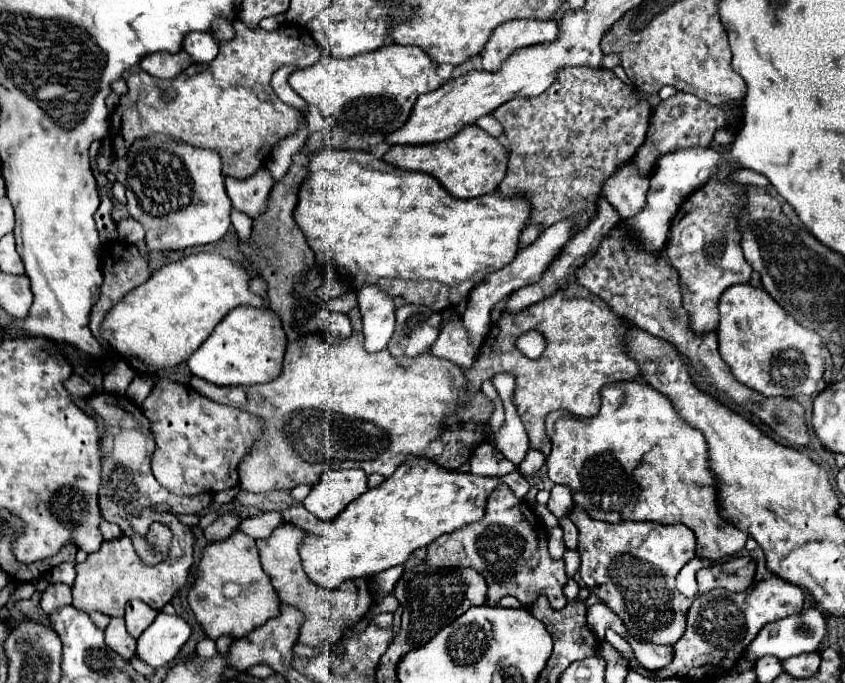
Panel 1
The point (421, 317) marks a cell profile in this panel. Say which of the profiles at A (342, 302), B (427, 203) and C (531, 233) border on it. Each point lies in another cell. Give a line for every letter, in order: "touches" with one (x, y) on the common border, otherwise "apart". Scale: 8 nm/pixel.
A: apart
B: touches (424, 305)
C: apart

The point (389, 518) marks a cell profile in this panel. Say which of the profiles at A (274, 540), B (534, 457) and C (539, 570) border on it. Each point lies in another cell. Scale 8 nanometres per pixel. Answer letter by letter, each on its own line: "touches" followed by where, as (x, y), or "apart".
A: touches (307, 572)
B: touches (519, 471)
C: touches (483, 515)

